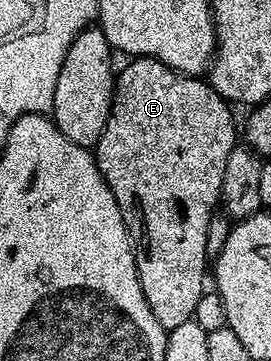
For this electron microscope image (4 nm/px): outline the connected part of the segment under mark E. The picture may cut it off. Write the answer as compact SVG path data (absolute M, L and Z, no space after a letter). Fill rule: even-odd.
M133 57L124 67L119 67L118 73L114 78L112 87L112 107L110 116L106 120L106 128L102 128L102 136L97 140L94 147L94 157L110 192L114 192L114 200L129 215L144 221L144 235L138 238L136 252L136 274L140 277L142 292L146 296L146 304L150 304L150 312L154 312L154 318L158 324L166 331L178 328L178 324L186 324L193 321L198 308L198 300L206 293L204 286L204 273L209 273L210 259L206 252L206 224L210 224L210 216L217 209L220 202L220 189L222 188L222 172L226 172L226 159L230 152L238 145L238 122L232 119L233 107L221 94L208 85L203 77L190 74L179 74L177 70L170 69L166 64L162 64L153 58Z

